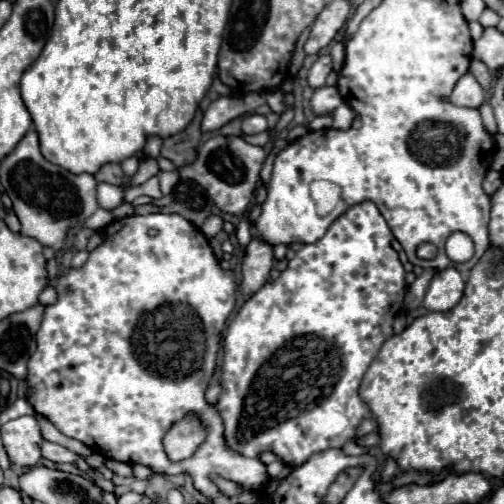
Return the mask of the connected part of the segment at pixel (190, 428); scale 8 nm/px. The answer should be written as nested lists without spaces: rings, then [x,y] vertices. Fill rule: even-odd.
[[[186,414],[182,420],[174,422],[168,434],[164,436],[164,450],[168,460],[180,462],[190,458],[206,440],[208,430],[202,424],[198,414]]]

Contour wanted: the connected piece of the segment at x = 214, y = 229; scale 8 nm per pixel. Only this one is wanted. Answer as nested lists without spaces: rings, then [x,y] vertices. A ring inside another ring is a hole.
[[[210,216],[200,229],[206,238],[214,238],[222,230],[222,218],[220,216]]]

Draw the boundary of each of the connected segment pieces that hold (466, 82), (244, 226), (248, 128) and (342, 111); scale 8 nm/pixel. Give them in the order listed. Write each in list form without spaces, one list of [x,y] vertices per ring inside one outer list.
[[[466,72],[456,82],[456,86],[450,94],[450,102],[454,102],[456,106],[474,106],[474,108],[478,108],[484,100],[486,100],[486,92],[482,90],[482,86],[476,82],[476,78],[470,72]]]
[[[244,218],[240,221],[236,227],[235,233],[239,244],[246,247],[252,239],[252,230],[247,219]]]
[[[252,114],[252,116],[246,116],[246,118],[242,120],[242,132],[244,132],[246,136],[260,134],[260,132],[264,132],[264,130],[268,130],[268,122],[266,122],[266,118],[260,116],[260,114]]]
[[[348,104],[338,106],[338,108],[334,110],[334,114],[332,114],[332,118],[334,118],[332,128],[338,128],[338,130],[348,130],[348,128],[352,126],[354,116],[356,116],[356,114],[354,114],[354,110],[352,110]]]

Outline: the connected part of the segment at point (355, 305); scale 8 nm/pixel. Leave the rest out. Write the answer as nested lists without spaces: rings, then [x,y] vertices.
[[[372,202],[356,204],[330,226],[330,230],[324,234],[324,238],[320,238],[314,244],[304,244],[302,250],[296,252],[296,258],[292,258],[288,262],[288,268],[278,276],[278,280],[266,282],[256,294],[252,294],[244,302],[244,306],[238,310],[236,318],[230,322],[226,336],[224,336],[224,362],[222,362],[222,380],[220,380],[224,390],[216,404],[218,412],[222,412],[224,436],[232,450],[240,452],[242,456],[248,456],[248,458],[258,458],[262,452],[272,450],[276,456],[280,456],[280,460],[284,460],[288,466],[294,468],[294,466],[300,466],[302,462],[306,462],[306,458],[310,458],[310,454],[314,454],[318,450],[326,450],[330,446],[342,448],[348,440],[358,438],[360,422],[364,418],[372,416],[368,404],[358,394],[364,366],[366,368],[370,366],[370,362],[378,356],[382,342],[392,336],[392,322],[394,322],[396,314],[400,312],[400,308],[404,304],[404,294],[406,294],[406,280],[404,280],[406,272],[398,260],[398,254],[390,246],[390,242],[392,242],[392,232],[388,228],[386,220],[382,218],[382,214],[378,212],[378,208]]]

